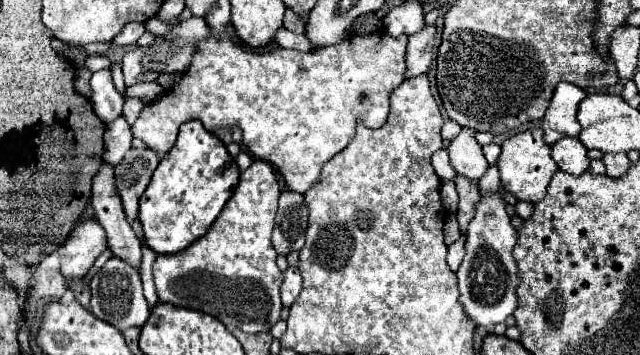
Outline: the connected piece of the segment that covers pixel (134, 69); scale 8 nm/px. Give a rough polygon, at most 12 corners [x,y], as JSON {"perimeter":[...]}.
{"perimeter":[[205,18],[179,22],[123,56],[125,86],[185,72],[207,40]]}

